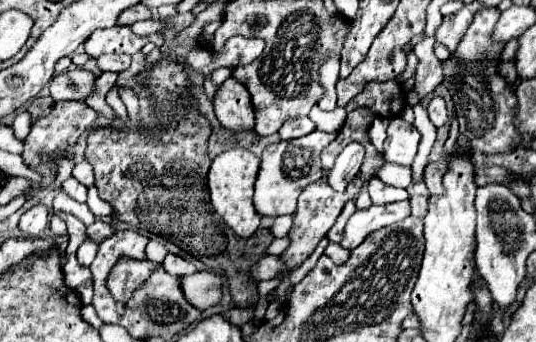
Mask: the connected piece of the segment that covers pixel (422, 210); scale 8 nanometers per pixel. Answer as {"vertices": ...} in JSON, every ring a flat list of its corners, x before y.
{"vertices":[[414,195,410,197,410,203,412,203,412,215,416,215,418,219,424,219,428,213,428,197]]}

